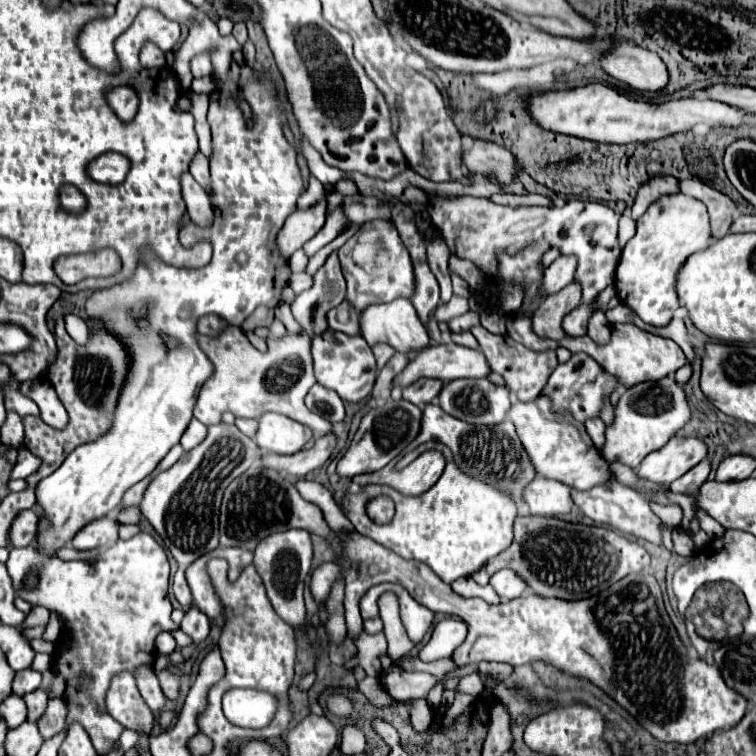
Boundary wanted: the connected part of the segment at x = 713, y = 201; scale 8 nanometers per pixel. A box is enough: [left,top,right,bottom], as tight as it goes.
[681,179,737,239]

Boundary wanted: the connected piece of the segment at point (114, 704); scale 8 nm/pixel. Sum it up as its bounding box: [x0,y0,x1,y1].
[105,671,155,735]

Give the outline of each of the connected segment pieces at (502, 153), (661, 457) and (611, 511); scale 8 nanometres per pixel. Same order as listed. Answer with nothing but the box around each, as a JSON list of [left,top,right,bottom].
[[461,139,515,183],[637,435,707,483],[573,481,661,545]]

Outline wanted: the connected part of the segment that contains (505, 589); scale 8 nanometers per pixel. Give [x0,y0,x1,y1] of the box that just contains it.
[489,569,527,601]

